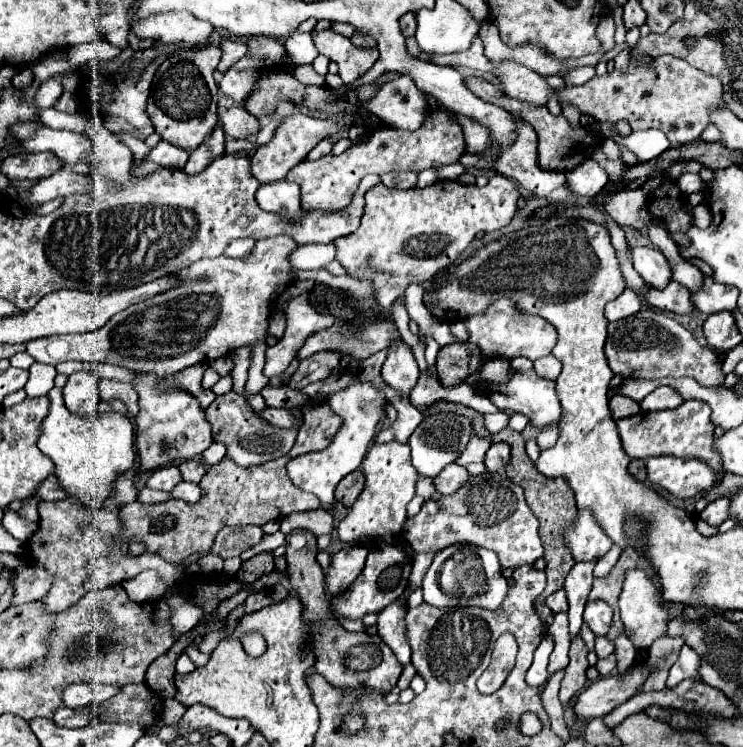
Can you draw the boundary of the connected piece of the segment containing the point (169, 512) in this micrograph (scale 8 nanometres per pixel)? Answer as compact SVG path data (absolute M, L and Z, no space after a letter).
M223 456L221 462L211 466L207 474L201 478L201 500L195 504L183 500L167 500L161 504L141 504L135 500L121 508L121 518L125 520L123 540L129 544L131 538L139 538L147 544L147 552L159 554L163 560L171 564L183 562L187 556L197 552L211 550L215 534L223 526L263 526L269 520L281 520L293 512L317 510L319 500L293 486L287 476L287 462L291 458L277 458L265 464L257 464L251 468L243 468L235 464L229 456Z

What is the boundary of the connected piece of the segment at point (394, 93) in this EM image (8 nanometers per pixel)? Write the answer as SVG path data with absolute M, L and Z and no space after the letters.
M409 76L381 86L377 96L365 104L365 110L381 118L385 124L403 130L417 130L425 118L425 94L415 88Z

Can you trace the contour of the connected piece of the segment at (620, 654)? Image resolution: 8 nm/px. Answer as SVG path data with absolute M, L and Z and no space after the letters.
M621 634L619 638L615 638L615 651L617 657L617 670L619 674L624 674L625 670L633 663L637 655L637 649L633 646L631 640Z

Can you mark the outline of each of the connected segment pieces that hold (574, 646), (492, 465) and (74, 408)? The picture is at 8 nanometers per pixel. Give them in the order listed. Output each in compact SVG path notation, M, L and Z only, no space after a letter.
M577 634L573 640L571 640L571 650L569 650L569 666L565 668L565 678L561 682L561 690L559 690L559 700L563 704L567 704L571 698L575 698L587 684L587 668L589 668L589 662L587 662L587 646L585 642L581 640L581 636Z
M499 442L499 444L493 444L493 446L489 448L489 452L487 452L487 456L485 456L485 466L487 466L489 472L499 472L501 468L507 466L509 458L511 458L511 448L509 448L509 444Z
M75 372L69 376L63 388L65 406L73 416L91 416L97 412L99 392L97 392L97 376L93 372Z

